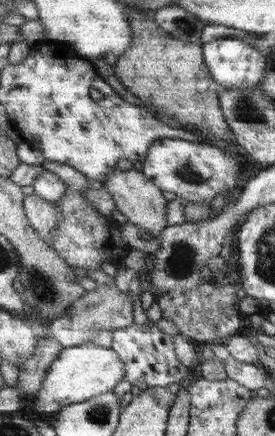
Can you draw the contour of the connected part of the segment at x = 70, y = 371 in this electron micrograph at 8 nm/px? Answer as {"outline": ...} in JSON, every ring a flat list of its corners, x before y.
{"outline":[[83,345,68,347,60,352,58,360,52,362,48,375,42,384,34,406,30,409,36,417,44,420,51,413,58,414,67,405,82,403,103,393,114,391,115,387,127,377,127,366,114,349,106,349,100,345]]}

